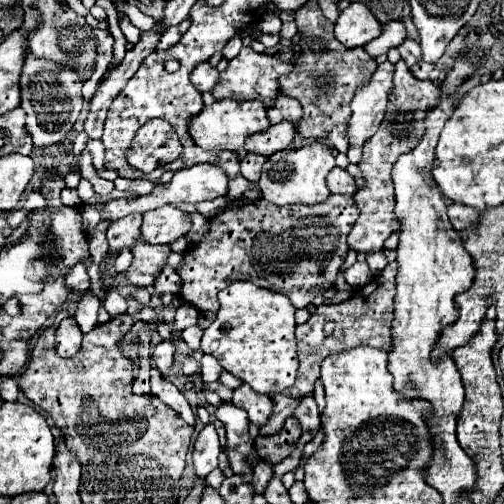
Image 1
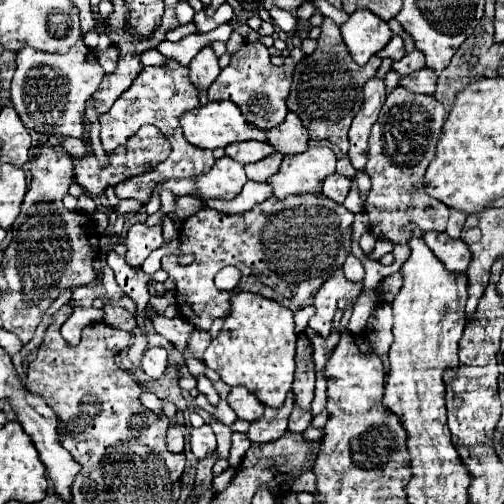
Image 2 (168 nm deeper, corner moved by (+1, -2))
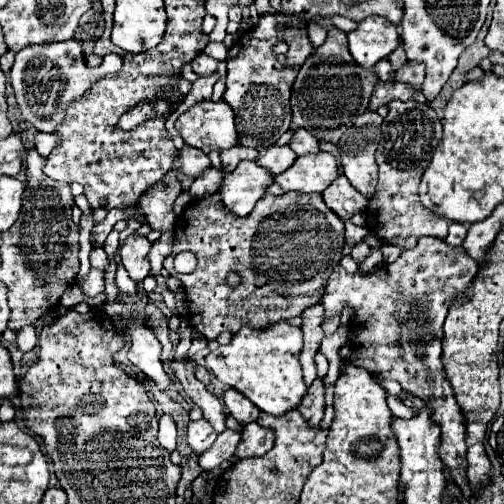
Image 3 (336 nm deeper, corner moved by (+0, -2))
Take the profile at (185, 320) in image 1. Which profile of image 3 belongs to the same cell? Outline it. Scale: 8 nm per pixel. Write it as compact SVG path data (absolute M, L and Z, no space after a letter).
M120 318L122 326L128 326L130 330L130 350L128 350L128 360L140 368L148 378L152 378L156 382L156 386L160 390L166 390L170 386L170 378L166 376L164 368L162 368L162 360L160 360L160 352L162 346L158 342L158 338L154 336L154 332L134 320L128 318Z

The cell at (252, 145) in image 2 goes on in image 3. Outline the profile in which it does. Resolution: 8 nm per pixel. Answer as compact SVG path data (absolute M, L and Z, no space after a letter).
M234 146L228 150L220 152L220 160L222 160L222 170L224 172L232 172L242 160L256 160L258 150L254 148L244 148L244 146Z

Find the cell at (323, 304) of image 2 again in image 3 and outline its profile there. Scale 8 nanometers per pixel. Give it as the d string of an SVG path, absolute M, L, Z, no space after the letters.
M426 236L418 240L418 246L404 250L396 262L382 264L378 272L348 274L338 264L328 278L326 294L322 296L326 318L336 316L344 306L350 306L354 310L354 318L348 326L350 344L354 350L350 358L342 359L340 371L344 372L346 363L362 366L366 370L372 370L372 374L380 378L398 380L402 384L402 390L430 404L430 416L434 424L442 428L442 444L438 456L450 468L454 482L466 498L472 496L472 490L466 478L468 464L464 458L458 456L458 450L464 448L462 412L458 412L458 404L454 400L450 384L446 390L446 402L438 402L436 398L432 398L434 376L444 374L440 360L442 348L438 350L438 356L416 356L416 352L414 356L402 356L406 354L402 348L412 342L430 342L434 338L442 340L442 324L450 304L454 302L456 294L464 292L472 284L476 274L478 262L472 260L462 246L448 246L444 240Z

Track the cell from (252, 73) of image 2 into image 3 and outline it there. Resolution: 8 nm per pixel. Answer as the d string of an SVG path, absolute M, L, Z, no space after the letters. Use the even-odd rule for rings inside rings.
M282 8L260 14L260 20L248 32L244 32L234 46L228 52L228 76L226 76L226 92L224 100L232 106L234 118L236 118L236 130L238 130L238 144L240 146L250 146L250 148L268 148L274 146L276 140L290 130L290 92L292 84L296 80L298 68L306 62L306 58L314 52L312 42L308 40L306 34L306 22L296 18L296 16L284 16ZM286 20L298 20L298 28L286 28L284 32L278 32L278 24L288 26L290 22ZM278 42L286 42L290 46L286 54L286 64L282 68L276 66L276 52L274 46Z

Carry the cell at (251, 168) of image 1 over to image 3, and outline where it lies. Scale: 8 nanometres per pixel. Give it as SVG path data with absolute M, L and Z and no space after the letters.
M272 146L272 148L266 148L260 154L260 158L256 160L256 164L268 168L274 176L278 176L284 170L288 170L294 164L296 158L298 156L296 156L296 152L292 148L288 148L288 146Z

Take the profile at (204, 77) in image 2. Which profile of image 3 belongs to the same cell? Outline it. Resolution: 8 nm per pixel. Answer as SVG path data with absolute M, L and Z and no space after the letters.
M198 54L194 60L192 60L192 70L198 74L198 76L210 76L214 74L218 66L218 60L210 58L208 54Z

